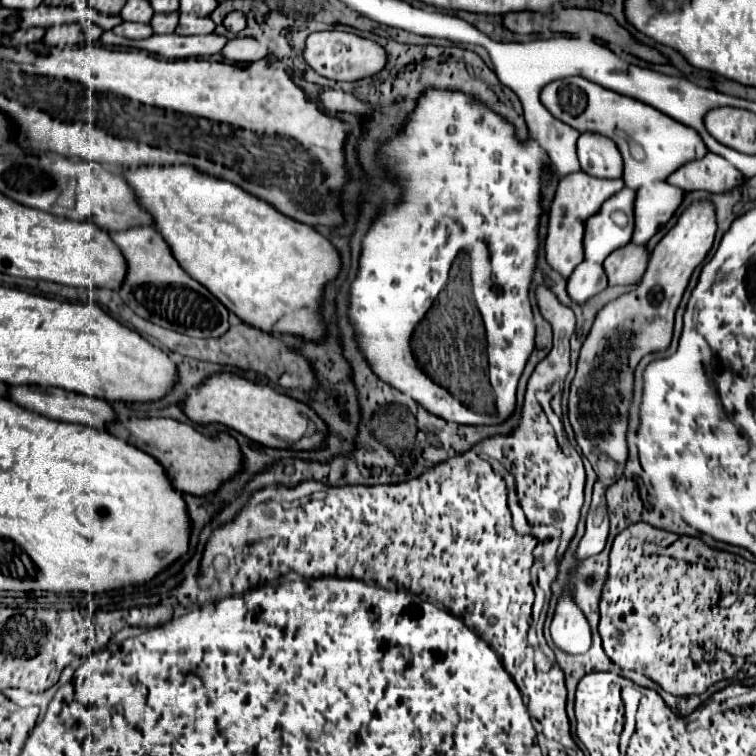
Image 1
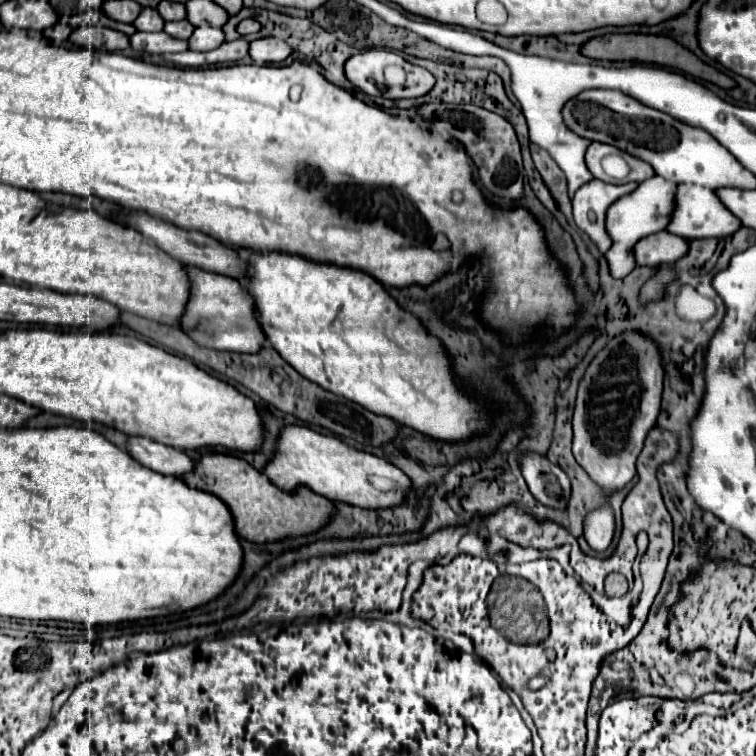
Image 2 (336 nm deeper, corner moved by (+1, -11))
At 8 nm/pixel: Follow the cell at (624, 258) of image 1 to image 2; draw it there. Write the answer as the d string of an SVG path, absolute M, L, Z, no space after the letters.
M662 230L642 238L634 246L634 256L638 266L662 266L662 264L674 264L688 250L690 250L690 240Z

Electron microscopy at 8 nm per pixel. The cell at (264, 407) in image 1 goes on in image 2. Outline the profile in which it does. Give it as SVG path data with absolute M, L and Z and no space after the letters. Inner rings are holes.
M286 426L280 434L278 452L274 460L262 470L278 488L284 492L296 492L300 486L308 486L312 492L334 500L334 502L346 502L350 506L378 510L378 508L390 508L400 506L406 500L406 490L410 490L412 482L410 478L392 462L378 458L368 452L360 452L356 448L350 448L342 440L334 436L318 434L306 426ZM370 476L384 476L392 478L400 484L398 492L380 492L370 484Z

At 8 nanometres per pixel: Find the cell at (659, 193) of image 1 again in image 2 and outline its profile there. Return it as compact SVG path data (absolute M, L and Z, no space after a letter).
M680 184L676 192L676 210L672 214L672 222L668 224L668 232L684 236L688 240L694 238L722 238L732 236L738 228L742 228L742 222L714 196L714 190L702 188L696 184Z

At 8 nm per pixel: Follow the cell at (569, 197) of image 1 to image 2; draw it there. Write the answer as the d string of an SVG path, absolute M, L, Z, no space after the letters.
M594 178L576 192L576 196L572 200L574 220L576 220L578 228L584 230L596 242L596 246L602 254L606 254L612 246L612 240L606 232L606 210L620 196L636 190L636 186L638 186L636 182L616 186L616 184L606 184L606 182Z

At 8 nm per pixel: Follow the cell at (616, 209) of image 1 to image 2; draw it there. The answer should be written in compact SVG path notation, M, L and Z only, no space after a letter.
M654 176L646 182L642 182L634 192L616 200L608 208L606 228L612 238L612 248L606 252L606 260L610 264L610 274L614 278L624 278L636 268L636 260L634 260L634 254L630 252L630 248L634 248L634 244L638 240L642 240L644 236L650 236L654 232L660 232L666 228L666 224L670 224L670 208L674 208L674 188L676 188L674 182Z

